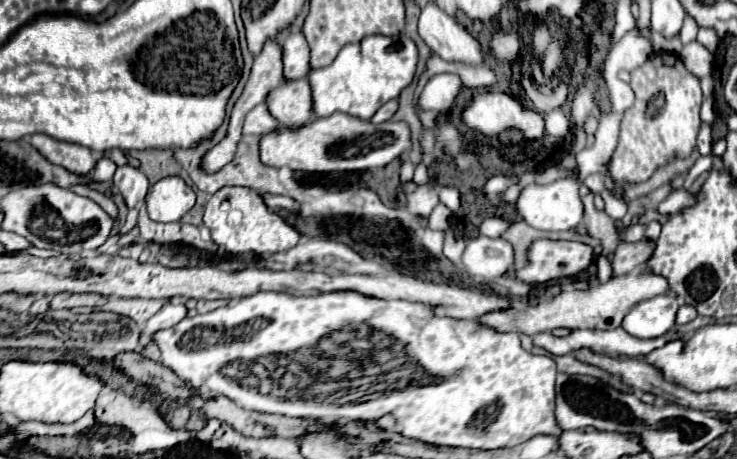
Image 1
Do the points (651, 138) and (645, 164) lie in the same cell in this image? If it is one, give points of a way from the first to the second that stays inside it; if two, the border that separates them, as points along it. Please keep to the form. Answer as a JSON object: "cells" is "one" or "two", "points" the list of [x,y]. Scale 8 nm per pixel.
{"cells":"one","points":[[644,151]]}

